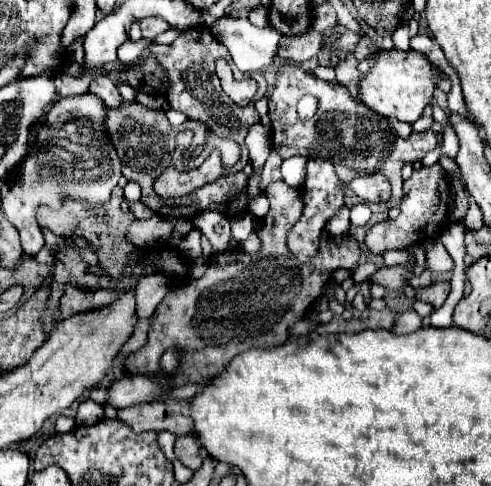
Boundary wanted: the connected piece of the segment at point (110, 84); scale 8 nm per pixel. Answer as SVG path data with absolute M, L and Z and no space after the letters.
M105 76L105 78L97 80L97 82L93 82L89 88L91 88L97 96L101 96L101 98L105 100L107 108L121 108L123 98L121 98L121 94L119 94L119 90L117 90L117 82L115 82L111 76Z

